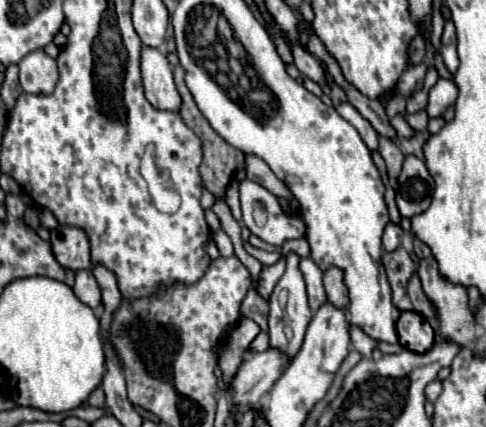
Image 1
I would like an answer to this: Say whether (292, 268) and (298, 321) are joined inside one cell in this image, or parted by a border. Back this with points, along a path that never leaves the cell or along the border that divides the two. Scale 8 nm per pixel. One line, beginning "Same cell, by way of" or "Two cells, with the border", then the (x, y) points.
Same cell, by way of (292, 315)

